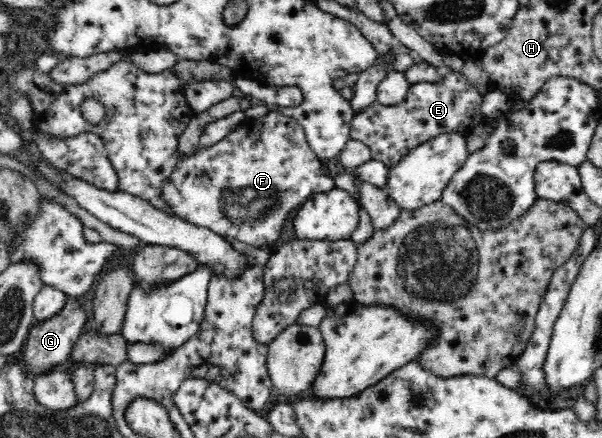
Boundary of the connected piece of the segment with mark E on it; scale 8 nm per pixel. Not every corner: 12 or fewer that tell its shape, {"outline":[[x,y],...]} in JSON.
{"outline":[[462,73],[355,112],[350,139],[393,167],[442,133],[486,120]]}

